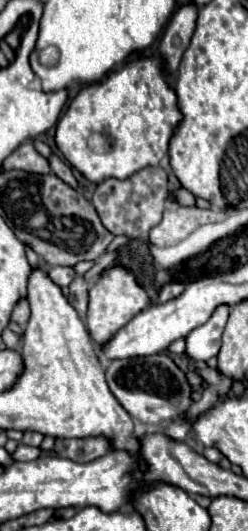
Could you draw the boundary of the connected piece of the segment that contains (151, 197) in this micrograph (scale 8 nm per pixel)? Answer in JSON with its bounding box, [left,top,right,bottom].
[93,167,169,239]

